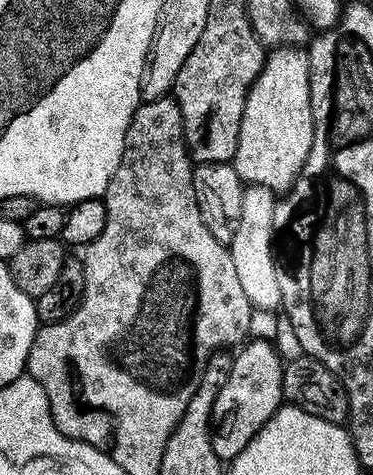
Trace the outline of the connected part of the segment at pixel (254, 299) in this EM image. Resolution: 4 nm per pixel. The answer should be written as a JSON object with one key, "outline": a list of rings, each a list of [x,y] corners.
{"outline":[[[254,184],[247,186],[236,233],[233,235],[233,241],[228,244],[236,273],[239,274],[240,285],[243,286],[251,306],[257,310],[274,311],[282,303],[280,283],[276,276],[277,258],[273,249],[277,200],[275,192],[267,187]]]}

